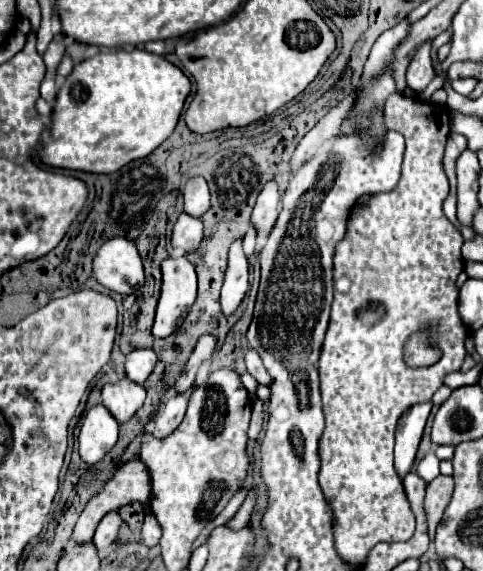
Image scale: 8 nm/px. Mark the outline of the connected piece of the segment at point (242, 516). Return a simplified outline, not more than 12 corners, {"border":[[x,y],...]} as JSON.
{"border":[[250,490],[236,516],[226,524],[230,530],[244,528],[250,520],[256,492]]}

